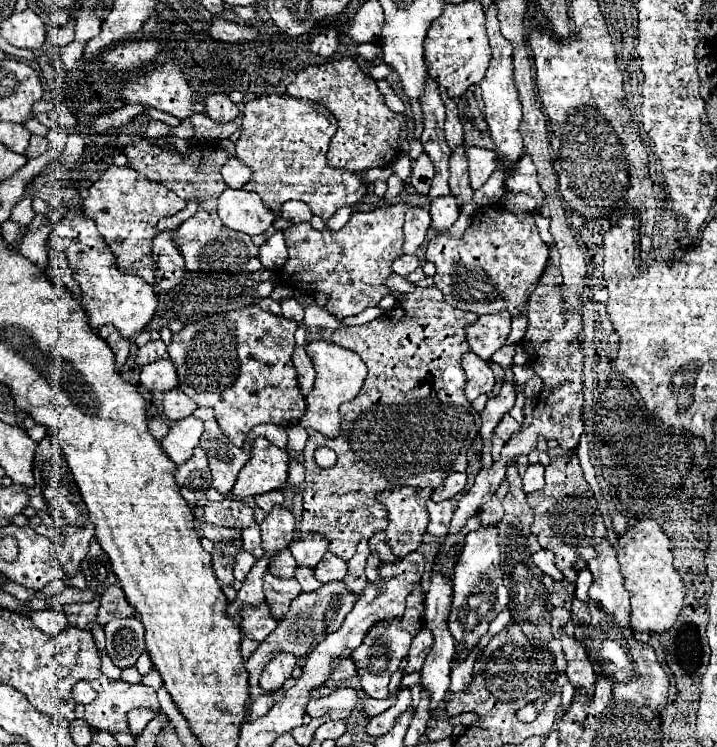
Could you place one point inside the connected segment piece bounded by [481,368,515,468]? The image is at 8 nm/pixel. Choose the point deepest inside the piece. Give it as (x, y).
(503, 402)

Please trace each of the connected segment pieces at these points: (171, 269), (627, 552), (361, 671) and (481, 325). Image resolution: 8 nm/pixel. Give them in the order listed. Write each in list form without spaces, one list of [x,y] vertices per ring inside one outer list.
[[[161,232],[153,238],[153,262],[157,266],[157,292],[169,292],[175,288],[183,278],[183,258],[177,250],[177,244],[173,242],[173,232]]]
[[[639,520],[619,538],[617,558],[621,564],[621,574],[625,578],[625,588],[631,596],[631,628],[635,632],[669,632],[681,614],[685,602],[679,592],[683,592],[683,580],[673,568],[673,554],[669,548],[667,534],[659,528],[655,520]]]
[[[419,586],[417,590],[413,590],[413,594],[409,594],[407,610],[405,610],[403,618],[395,618],[389,624],[379,622],[377,626],[373,626],[373,630],[369,630],[369,634],[365,636],[363,644],[353,652],[351,658],[353,658],[355,666],[357,666],[357,674],[361,676],[361,686],[363,686],[367,696],[371,696],[371,698],[387,698],[387,694],[389,694],[389,690],[387,690],[389,678],[399,668],[401,660],[407,656],[411,638],[425,626],[423,618],[425,618],[423,586]]]
[[[501,310],[497,314],[481,316],[475,324],[467,328],[467,342],[471,350],[481,358],[489,360],[505,342],[511,332],[511,314]]]

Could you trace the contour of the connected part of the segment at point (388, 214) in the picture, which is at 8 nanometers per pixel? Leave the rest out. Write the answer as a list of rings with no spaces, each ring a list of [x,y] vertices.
[[[405,202],[377,208],[371,212],[353,212],[349,222],[337,230],[315,230],[309,222],[293,224],[285,230],[289,250],[287,264],[277,270],[283,286],[295,286],[305,292],[325,292],[329,296],[327,312],[337,318],[347,318],[363,312],[389,294],[385,280],[391,276],[391,264],[403,250],[403,216]]]

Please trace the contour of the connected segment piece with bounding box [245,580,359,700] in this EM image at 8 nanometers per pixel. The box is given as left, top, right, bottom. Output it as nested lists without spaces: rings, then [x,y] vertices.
[[[339,580],[339,582],[329,582],[329,584],[323,584],[319,590],[313,590],[309,594],[299,594],[293,602],[291,602],[291,608],[287,612],[287,616],[283,620],[279,620],[277,628],[259,644],[259,648],[251,654],[251,658],[245,662],[247,666],[247,672],[249,672],[249,686],[251,686],[251,698],[259,698],[261,694],[265,694],[259,686],[259,674],[263,672],[265,664],[271,662],[279,652],[291,652],[293,656],[305,656],[313,642],[315,642],[315,636],[317,634],[331,634],[335,630],[339,630],[341,622],[345,620],[345,616],[351,612],[351,608],[355,606],[357,602],[357,594],[349,592],[347,586]]]

